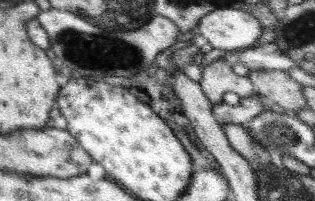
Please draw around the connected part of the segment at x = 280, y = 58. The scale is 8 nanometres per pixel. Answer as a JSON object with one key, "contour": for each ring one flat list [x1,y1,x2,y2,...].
{"contour":[[262,43,258,47,244,49,235,55,225,53,220,59,242,62,248,70,278,70,288,72,291,68,298,66,294,60,290,60,290,56,284,50,278,50,278,44,272,43]]}

